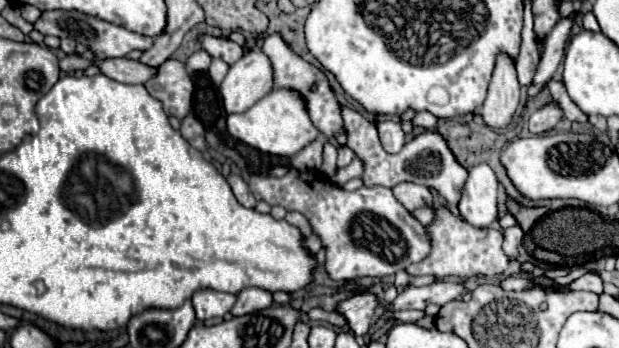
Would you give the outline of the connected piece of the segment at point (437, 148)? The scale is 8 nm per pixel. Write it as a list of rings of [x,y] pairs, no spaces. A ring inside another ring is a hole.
[[[342,108],[342,118],[344,118],[344,126],[346,126],[346,136],[348,136],[348,148],[352,148],[356,152],[356,156],[364,162],[364,186],[386,186],[386,188],[394,188],[400,182],[416,182],[428,188],[436,188],[448,202],[448,208],[458,214],[458,202],[462,196],[462,188],[466,182],[466,168],[462,168],[456,158],[452,156],[452,152],[448,150],[444,138],[434,132],[428,130],[420,136],[416,136],[412,142],[408,142],[398,154],[388,154],[376,134],[376,124],[366,120],[364,116],[360,116],[358,112],[350,110],[350,108]]]

